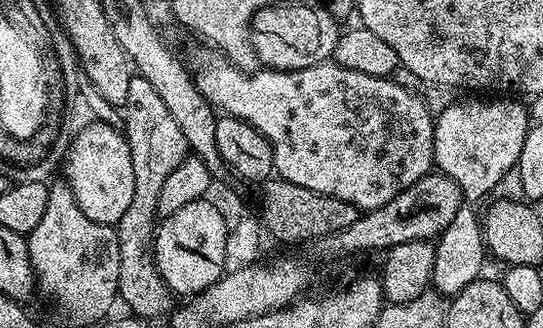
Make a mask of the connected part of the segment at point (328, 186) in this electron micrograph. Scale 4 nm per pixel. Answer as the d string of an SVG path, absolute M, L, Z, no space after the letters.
M212 48L207 49L198 51L192 58L192 64L190 62L190 70L194 75L198 92L221 115L242 120L261 133L272 149L272 165L275 173L279 177L286 179L290 184L298 184L302 188L310 188L319 194L332 194L338 200L346 200L350 204L354 204L357 211L363 212L365 210L373 210L390 200L394 200L394 196L399 190L410 188L410 184L422 180L422 176L426 176L433 169L433 158L435 156L435 121L433 111L428 111L427 104L414 91L407 90L404 86L399 86L396 80L379 78L378 76L366 76L366 72L354 72L350 68L342 68L331 60L320 62L316 66L302 68L301 70L270 70L261 68L253 74L244 74L233 66L223 53L217 52Z

